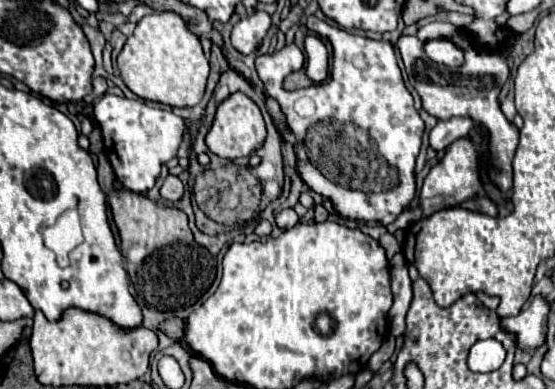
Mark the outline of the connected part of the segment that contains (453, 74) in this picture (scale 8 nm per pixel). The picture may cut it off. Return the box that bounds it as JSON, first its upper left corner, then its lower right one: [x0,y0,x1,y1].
[396,34,518,190]

